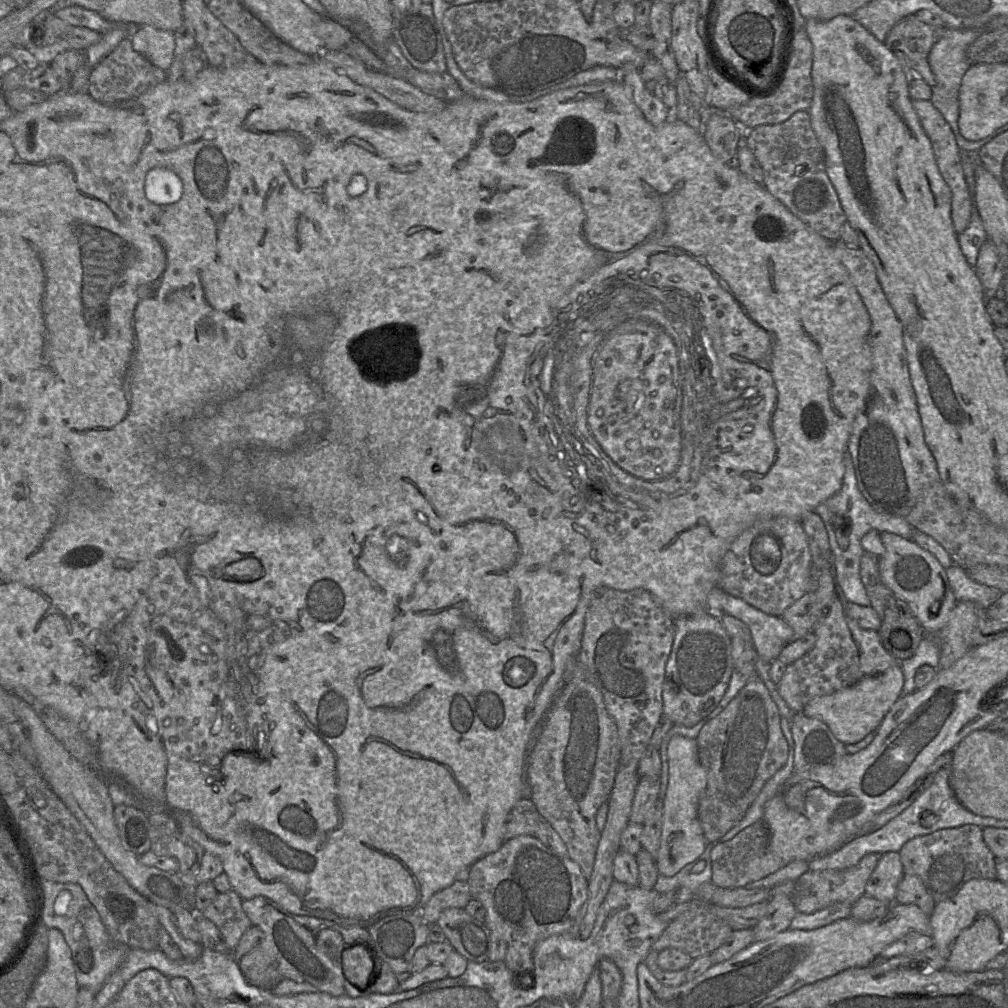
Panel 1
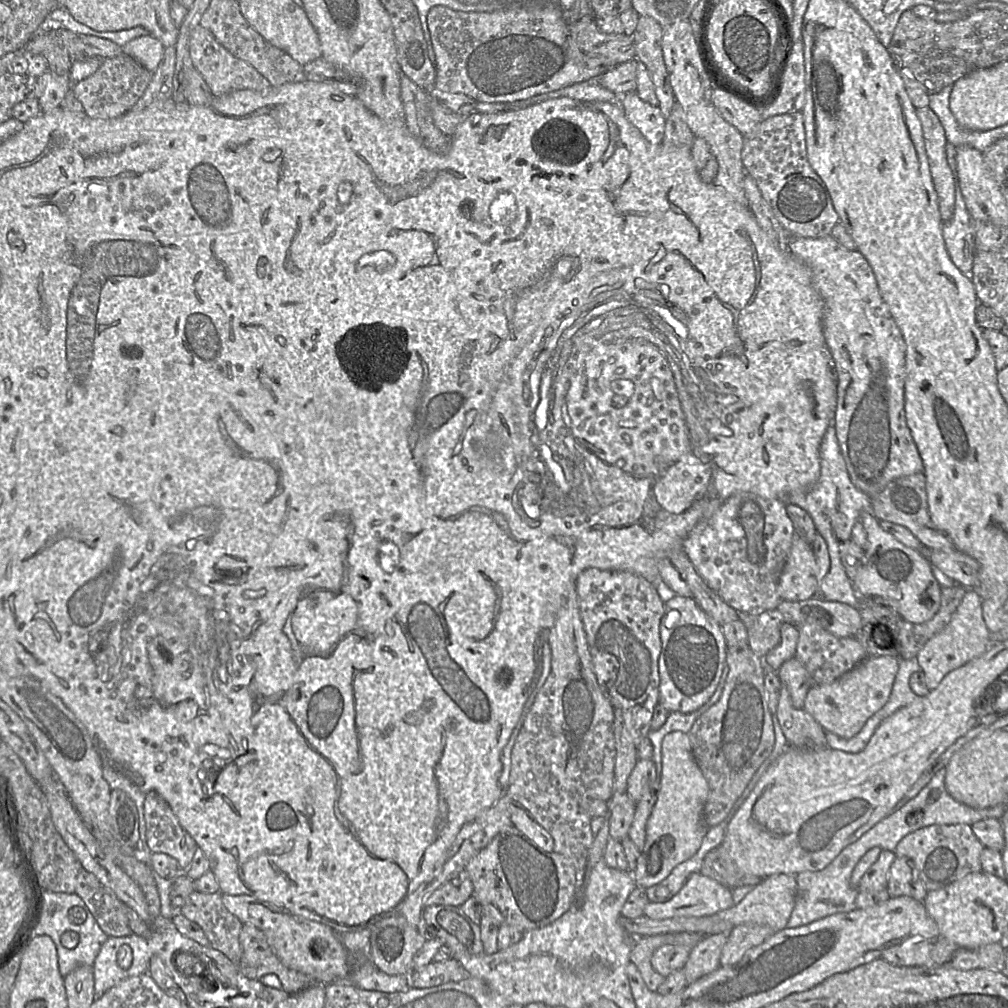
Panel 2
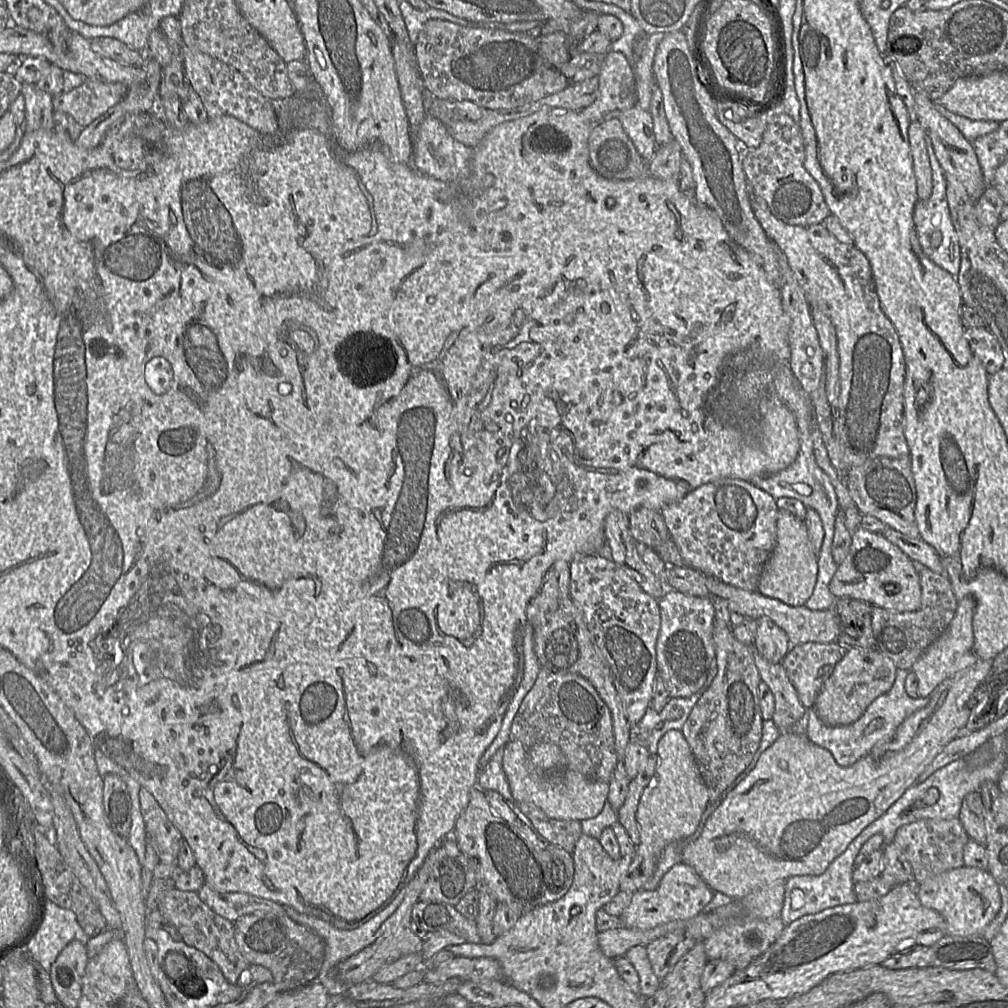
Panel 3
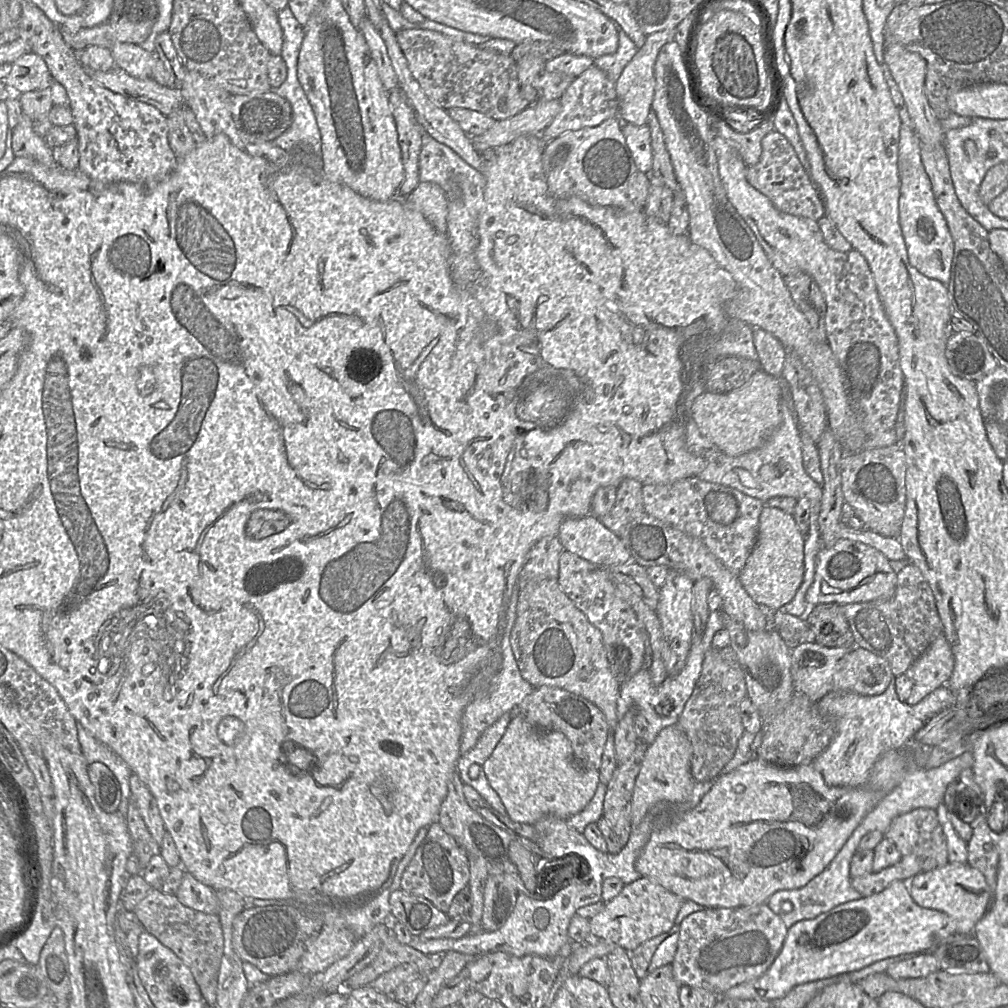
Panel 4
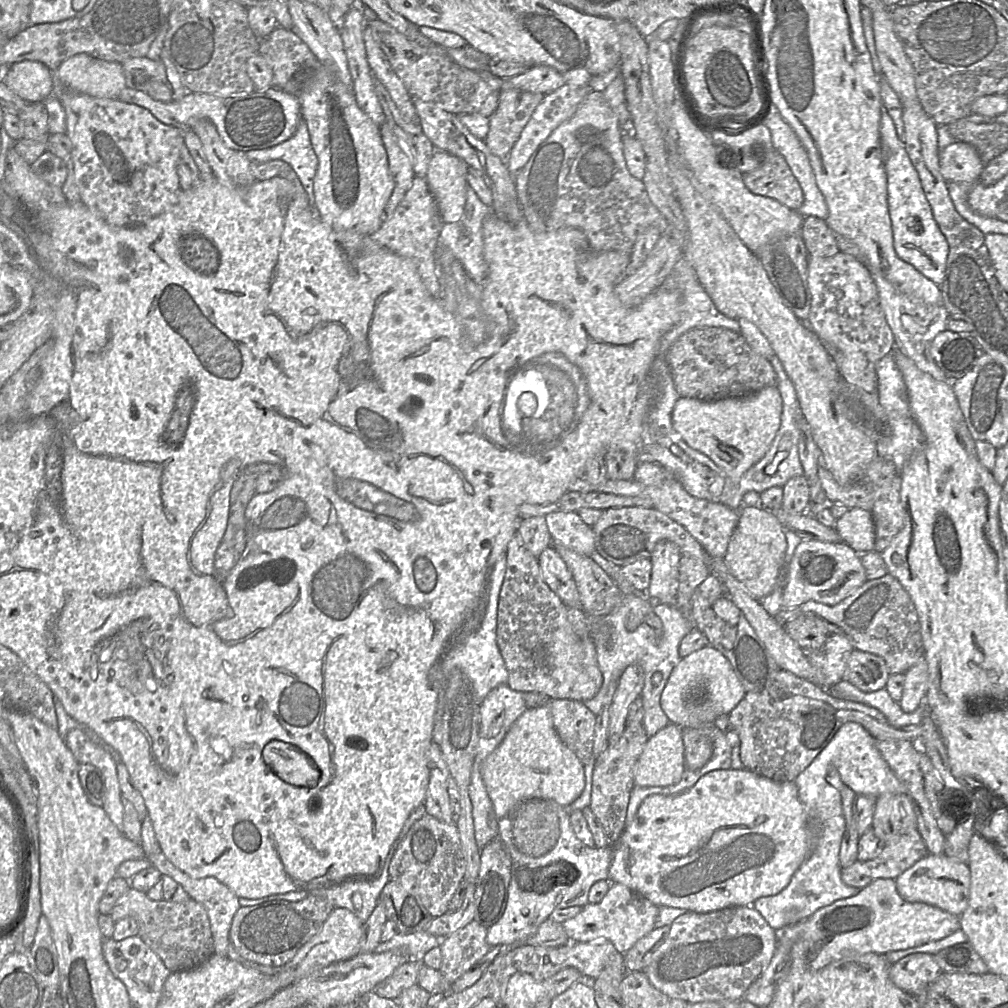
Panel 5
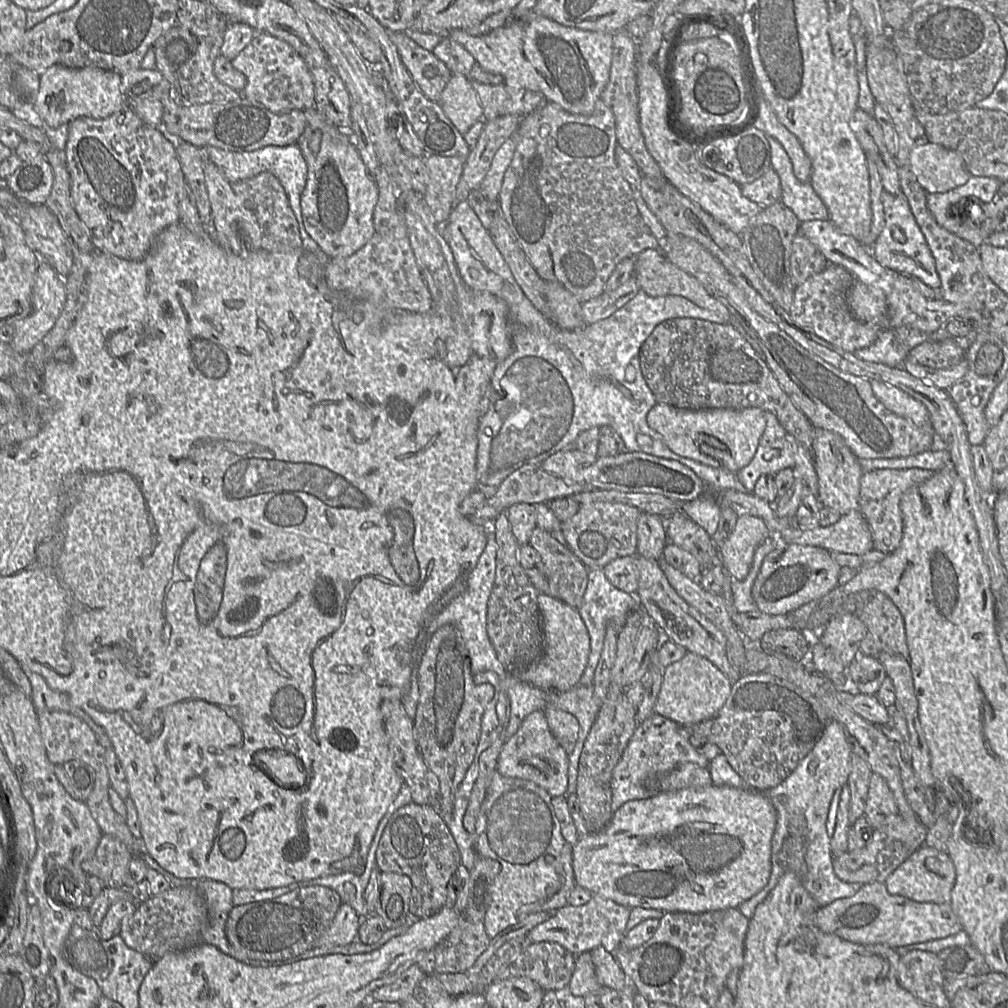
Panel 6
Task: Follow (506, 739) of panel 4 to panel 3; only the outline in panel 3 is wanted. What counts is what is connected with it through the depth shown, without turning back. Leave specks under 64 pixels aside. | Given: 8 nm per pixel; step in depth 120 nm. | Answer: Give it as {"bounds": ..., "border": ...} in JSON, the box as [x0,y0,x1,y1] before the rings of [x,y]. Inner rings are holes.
{"bounds":[502,740,609,821],"border":[[[508,740],[503,746],[502,768],[513,800],[515,802],[532,802],[537,807],[541,808],[548,817],[553,819],[577,821],[591,819],[602,811],[607,801],[609,783],[588,779],[568,767],[561,749],[553,743],[539,744],[529,750],[519,742],[510,743]]]}

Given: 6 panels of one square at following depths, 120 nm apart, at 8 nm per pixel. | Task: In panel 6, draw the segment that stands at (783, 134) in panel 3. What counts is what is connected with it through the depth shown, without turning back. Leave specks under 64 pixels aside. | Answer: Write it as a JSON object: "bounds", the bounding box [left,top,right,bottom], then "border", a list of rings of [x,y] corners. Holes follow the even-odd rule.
{"bounds":[741,167,781,207],"border":[[[770,167],[755,181],[741,186],[741,193],[747,199],[762,207],[781,201],[779,176]]]}

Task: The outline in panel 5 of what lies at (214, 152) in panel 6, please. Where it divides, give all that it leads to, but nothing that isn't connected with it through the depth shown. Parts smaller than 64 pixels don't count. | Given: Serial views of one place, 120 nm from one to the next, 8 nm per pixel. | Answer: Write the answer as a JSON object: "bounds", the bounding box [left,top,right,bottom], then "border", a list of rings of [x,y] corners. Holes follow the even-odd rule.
{"bounds":[244,120,318,195],"border":[[[301,120],[295,133],[286,141],[272,147],[244,151],[246,157],[254,163],[283,160],[288,163],[304,189],[313,195],[313,184],[318,167],[318,158],[310,141],[308,126]]]}

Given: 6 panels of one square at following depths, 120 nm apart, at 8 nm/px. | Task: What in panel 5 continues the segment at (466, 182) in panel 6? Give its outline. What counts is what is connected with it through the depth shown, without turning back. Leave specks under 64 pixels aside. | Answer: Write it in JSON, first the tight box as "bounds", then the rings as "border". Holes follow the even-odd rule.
{"bounds":[484,89,544,159],"border":[[[516,89],[501,92],[498,107],[489,118],[489,132],[484,139],[492,154],[501,159],[507,158],[544,96]]]}

